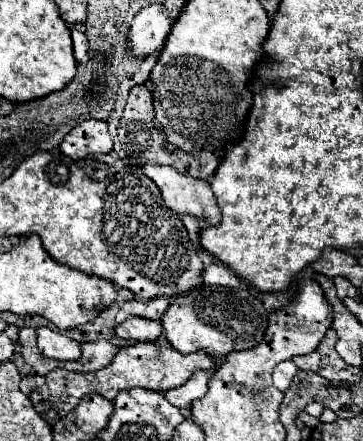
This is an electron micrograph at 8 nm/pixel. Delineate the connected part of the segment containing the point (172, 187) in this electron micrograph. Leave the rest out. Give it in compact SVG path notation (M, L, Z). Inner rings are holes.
M143 163L143 173L155 181L161 189L165 205L179 215L195 215L199 219L209 219L213 225L219 223L221 213L211 185L203 179L191 179L185 173L169 165Z

